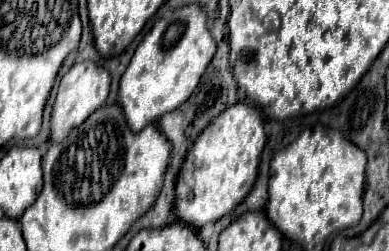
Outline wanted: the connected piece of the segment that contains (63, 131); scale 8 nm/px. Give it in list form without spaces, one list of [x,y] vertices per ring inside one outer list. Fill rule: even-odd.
[[[83,61],[83,63],[75,63],[61,79],[59,89],[57,89],[57,97],[55,97],[55,105],[53,105],[53,113],[51,113],[51,141],[59,143],[65,137],[69,137],[69,133],[79,127],[93,111],[97,111],[107,95],[109,95],[109,85],[111,85],[111,75],[107,69],[99,67],[93,61]]]

